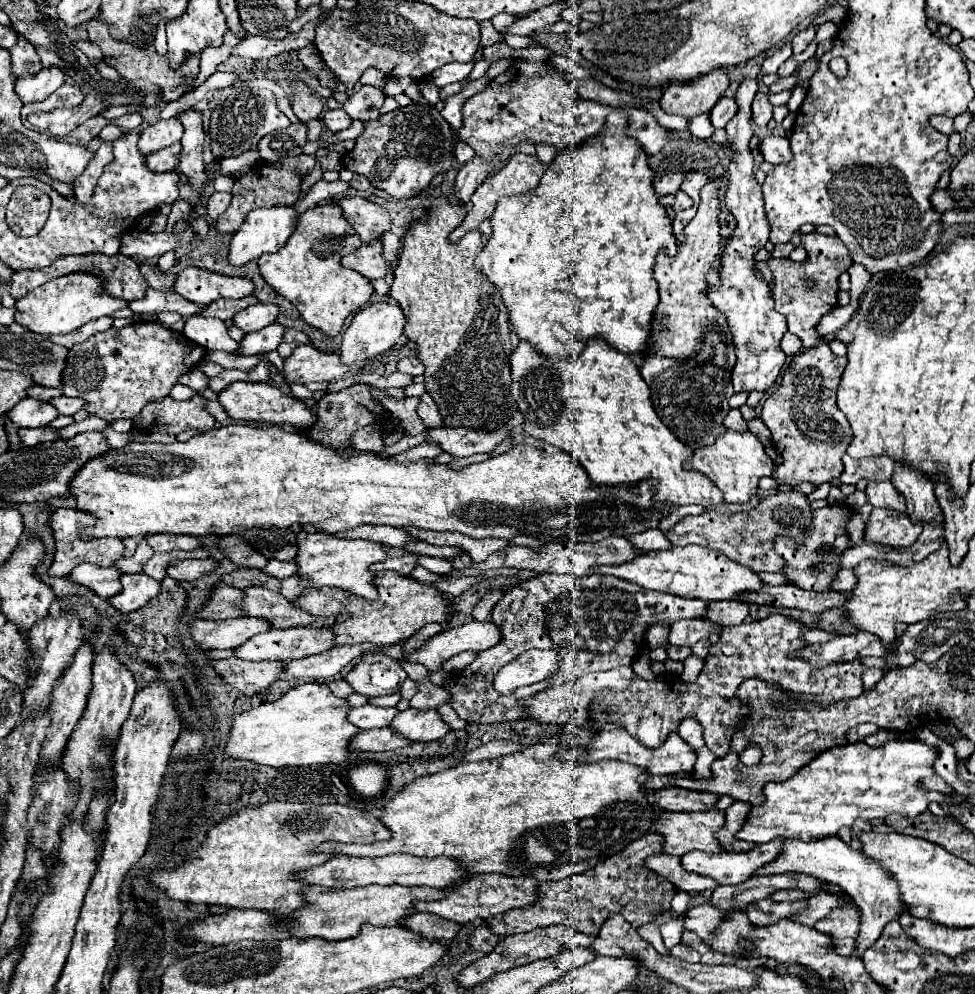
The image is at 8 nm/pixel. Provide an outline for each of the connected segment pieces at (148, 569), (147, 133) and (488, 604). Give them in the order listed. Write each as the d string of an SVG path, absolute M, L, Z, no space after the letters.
M198 548L198 550L190 550L190 552L156 552L142 568L144 574L148 574L154 580L162 580L166 576L166 566L172 560L184 560L184 558L206 558L206 550Z
M178 118L160 120L154 126L148 126L142 130L140 140L138 140L138 148L144 156L148 156L148 154L168 148L172 144L178 144L182 140L182 134L184 134L184 126L180 124Z
M488 590L488 594L486 594L486 596L474 606L474 610L472 610L474 620L478 620L478 622L488 620L490 610L494 608L494 604L496 604L500 598L502 598L502 590Z

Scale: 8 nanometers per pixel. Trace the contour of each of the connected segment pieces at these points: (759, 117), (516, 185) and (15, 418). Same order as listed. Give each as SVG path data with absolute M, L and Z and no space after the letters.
M758 92L754 96L754 102L752 102L752 122L758 124L758 126L766 126L772 118L772 104L768 100L768 94L764 92Z
M514 154L514 156L510 158L510 162L508 162L508 164L506 164L506 166L504 166L496 176L486 178L484 184L482 184L482 186L472 194L470 210L466 212L466 218L462 220L462 224L460 224L460 226L450 234L450 242L452 242L452 244L460 242L460 238L462 238L466 232L476 230L476 228L480 226L480 222L484 222L486 218L490 218L492 212L494 212L496 202L498 202L502 196L516 196L516 194L526 194L526 192L534 190L536 184L540 182L542 174L544 174L544 168L542 168L542 164L540 164L540 160L538 160L536 156Z
M24 398L8 412L8 416L16 428L40 428L50 424L58 412L50 402Z

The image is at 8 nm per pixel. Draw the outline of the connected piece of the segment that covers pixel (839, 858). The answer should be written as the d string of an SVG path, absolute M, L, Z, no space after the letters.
M828 836L824 840L814 840L814 842L784 840L784 852L780 852L780 856L776 856L776 860L768 864L768 868L760 868L760 872L756 874L770 876L770 874L784 874L784 872L798 872L798 874L810 874L822 878L826 882L842 886L854 898L854 904L862 914L860 936L856 940L856 950L852 952L852 956L856 958L862 958L864 950L870 948L880 938L884 926L890 920L896 920L898 914L902 912L896 880L892 880L890 874L884 868L880 868L880 864L872 864L872 860L862 856L860 850L852 850L836 836Z

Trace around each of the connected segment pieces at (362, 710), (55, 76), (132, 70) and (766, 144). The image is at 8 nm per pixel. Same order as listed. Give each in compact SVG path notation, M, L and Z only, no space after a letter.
M364 704L360 708L354 708L348 712L348 722L354 724L358 730L370 730L370 728L382 728L392 722L392 716L396 716L396 708L376 708L370 704Z
M42 68L34 76L18 78L16 80L16 94L24 104L42 102L54 90L58 90L62 84L64 84L64 72L60 68Z
M92 18L88 20L86 24L86 30L88 30L88 40L96 46L100 46L102 54L104 54L104 62L112 68L116 68L120 72L122 78L126 80L150 80L150 82L156 82L158 86L162 86L162 94L160 98L164 102L172 102L172 100L178 100L182 98L186 92L190 92L190 82L194 80L194 76L198 74L198 56L190 56L186 58L186 62L182 64L180 70L172 70L168 66L168 60L166 56L158 56L154 46L150 42L144 42L144 44L130 44L130 42L118 42L118 40L112 40L110 36L110 30L108 30L108 24L102 24L100 20Z
M766 136L760 144L760 152L764 156L764 162L770 162L770 164L780 164L780 162L792 160L792 150L790 150L788 138Z

